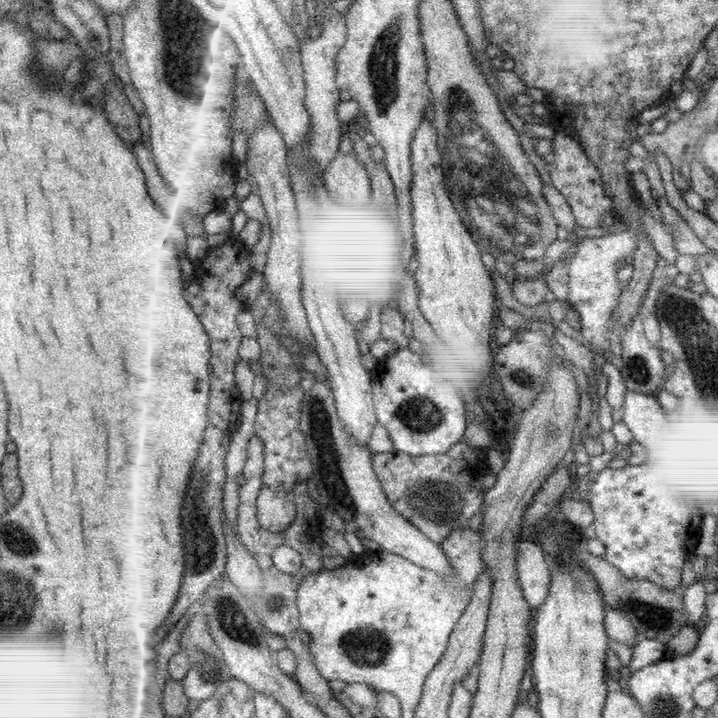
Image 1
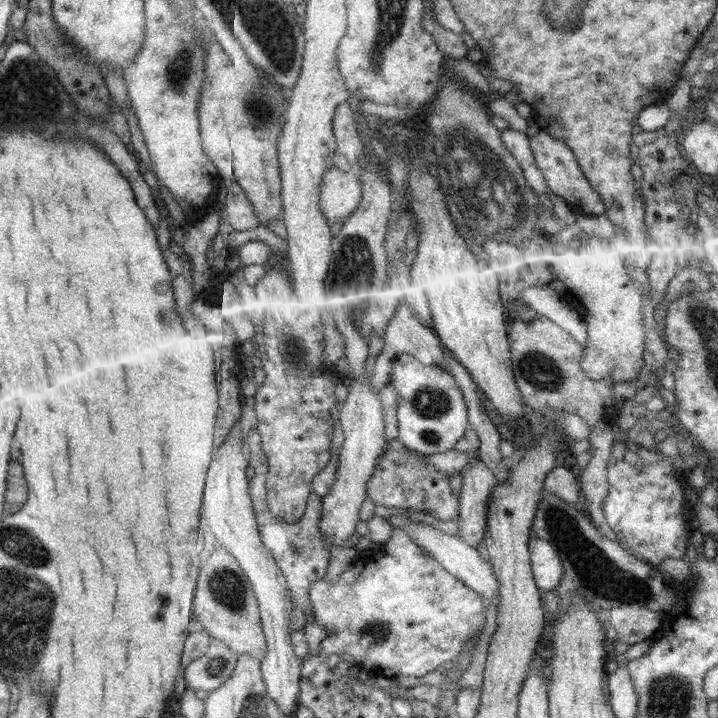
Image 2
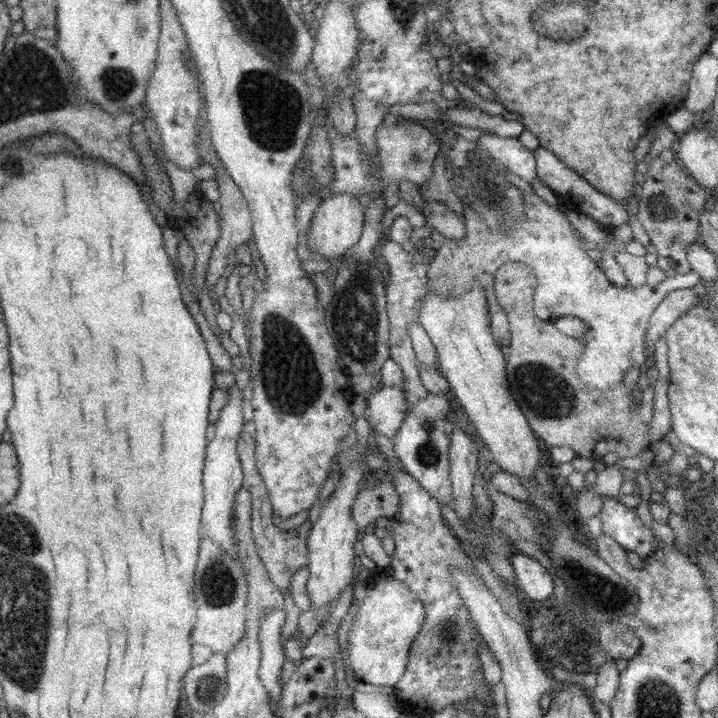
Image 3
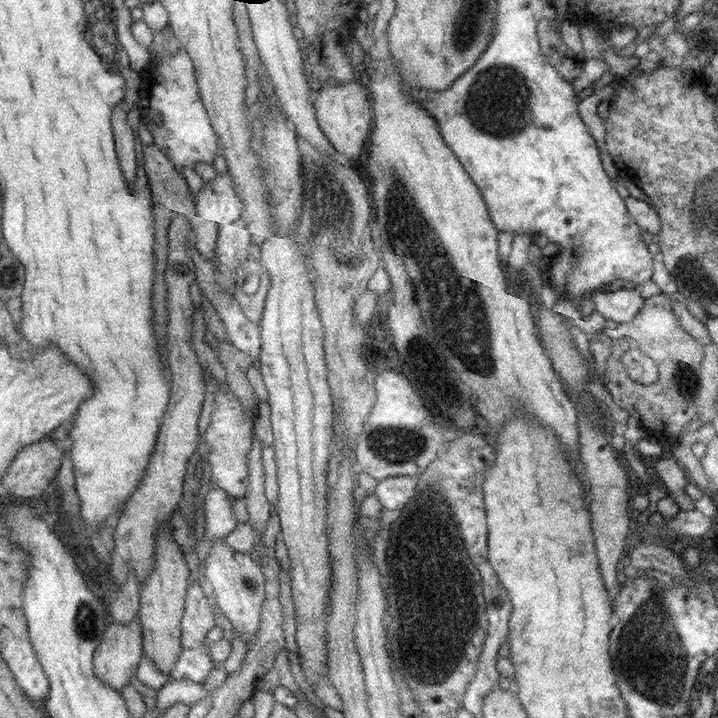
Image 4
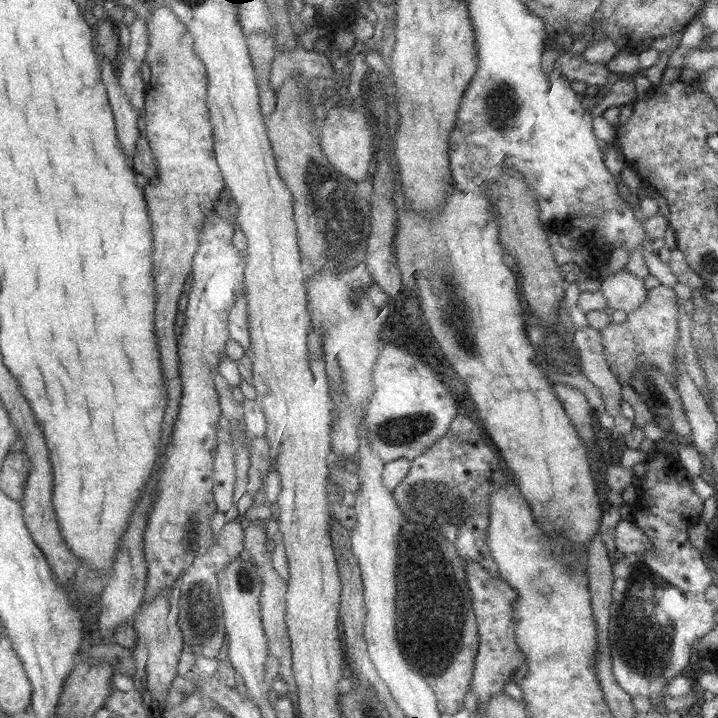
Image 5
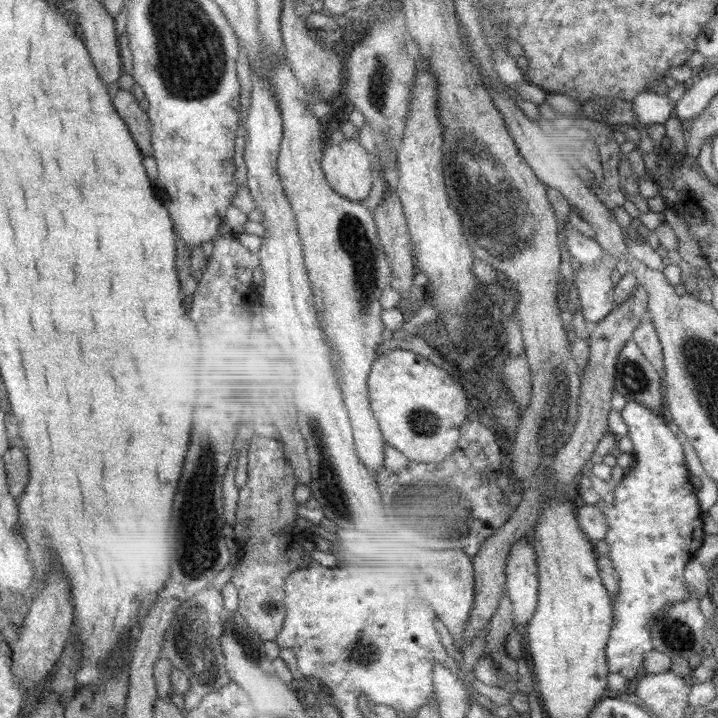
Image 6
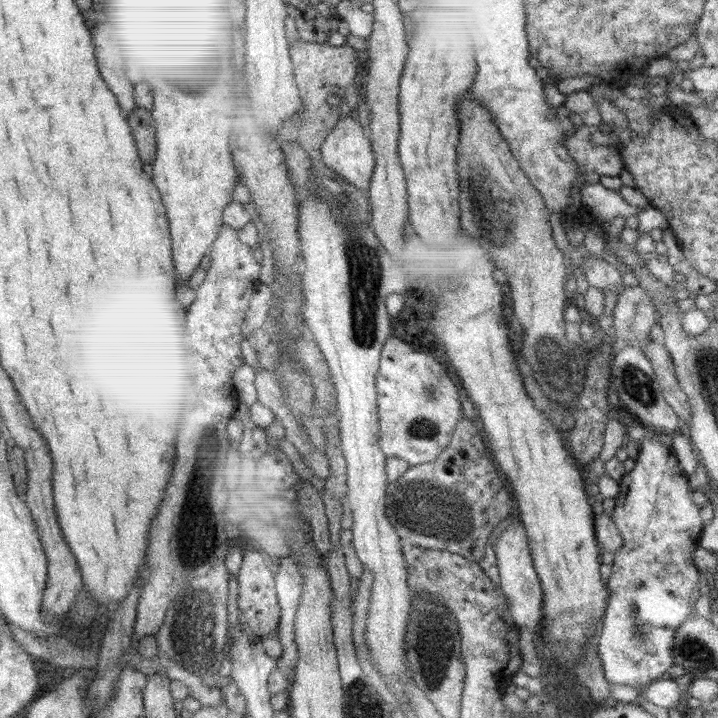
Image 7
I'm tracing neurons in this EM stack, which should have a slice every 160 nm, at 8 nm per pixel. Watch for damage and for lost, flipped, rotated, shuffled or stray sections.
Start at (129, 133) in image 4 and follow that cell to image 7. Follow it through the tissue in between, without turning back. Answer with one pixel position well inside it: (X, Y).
(109, 52)

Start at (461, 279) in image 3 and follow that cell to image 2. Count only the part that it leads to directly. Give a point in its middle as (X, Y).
(591, 276)

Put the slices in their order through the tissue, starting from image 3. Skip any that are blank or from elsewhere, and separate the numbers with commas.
3, 2, 1, 6, 7, 5, 4

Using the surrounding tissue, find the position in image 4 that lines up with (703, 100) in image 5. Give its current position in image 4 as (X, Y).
(687, 103)

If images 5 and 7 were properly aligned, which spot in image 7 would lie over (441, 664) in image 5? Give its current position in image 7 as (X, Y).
(436, 671)

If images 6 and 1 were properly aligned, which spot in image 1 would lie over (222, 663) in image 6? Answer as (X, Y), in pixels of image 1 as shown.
(223, 658)

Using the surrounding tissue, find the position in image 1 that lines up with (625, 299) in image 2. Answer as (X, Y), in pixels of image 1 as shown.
(618, 308)

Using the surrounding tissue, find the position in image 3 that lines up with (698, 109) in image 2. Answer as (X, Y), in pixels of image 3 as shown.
(704, 120)

